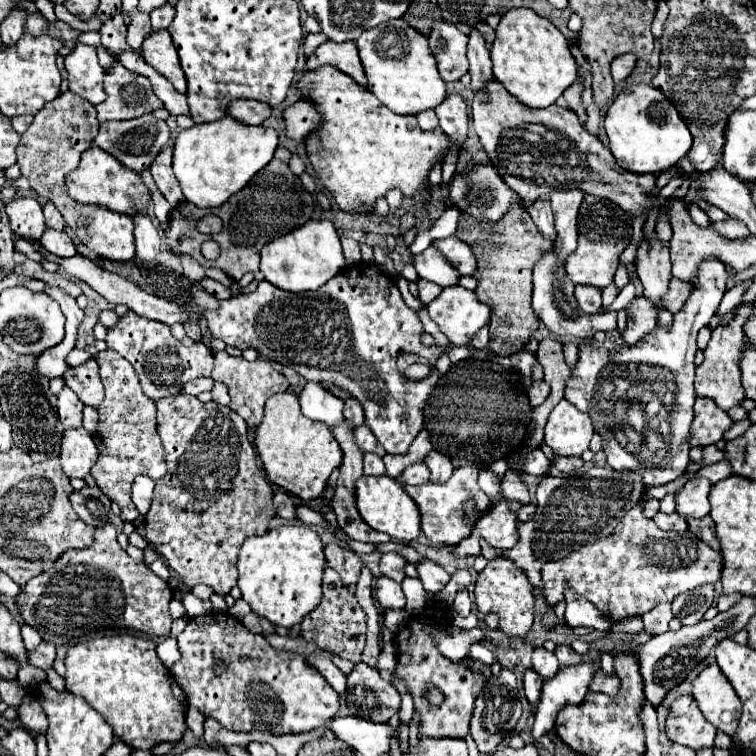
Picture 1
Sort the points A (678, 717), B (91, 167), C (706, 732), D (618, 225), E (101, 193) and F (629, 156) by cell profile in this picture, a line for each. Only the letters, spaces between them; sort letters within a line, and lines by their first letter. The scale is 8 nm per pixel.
A C
B E
D
F

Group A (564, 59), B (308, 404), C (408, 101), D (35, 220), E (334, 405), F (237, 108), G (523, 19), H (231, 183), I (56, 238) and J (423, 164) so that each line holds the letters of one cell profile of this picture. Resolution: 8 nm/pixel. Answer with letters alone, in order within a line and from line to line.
A G
B E
C
D
F
H
I
J

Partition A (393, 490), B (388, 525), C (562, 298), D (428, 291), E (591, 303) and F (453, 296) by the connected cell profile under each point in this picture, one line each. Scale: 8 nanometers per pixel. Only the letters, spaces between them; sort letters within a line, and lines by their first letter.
A B
C
D
E
F

